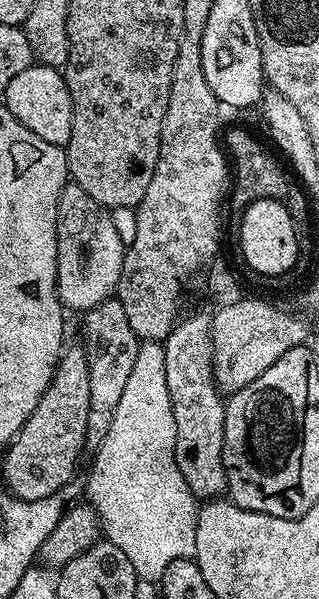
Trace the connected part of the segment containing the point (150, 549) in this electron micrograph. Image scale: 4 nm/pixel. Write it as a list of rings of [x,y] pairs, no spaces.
[[[141,341],[138,347],[138,356],[134,358],[134,367],[130,370],[130,379],[126,383],[126,388],[122,391],[122,399],[118,402],[118,411],[114,411],[114,423],[110,423],[110,431],[106,431],[106,439],[95,446],[96,458],[92,461],[92,470],[88,473],[88,489],[86,485],[86,497],[93,509],[100,516],[102,533],[107,540],[118,547],[118,551],[123,551],[126,559],[130,559],[130,564],[134,566],[137,578],[141,582],[156,581],[163,578],[166,567],[174,563],[174,559],[192,559],[196,556],[196,514],[198,512],[198,499],[186,487],[186,479],[182,479],[182,471],[178,471],[178,463],[174,455],[174,407],[170,403],[170,391],[166,387],[166,355],[164,346],[159,341]]]

